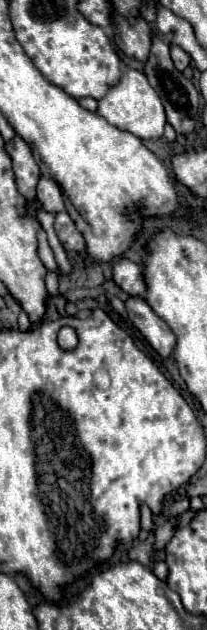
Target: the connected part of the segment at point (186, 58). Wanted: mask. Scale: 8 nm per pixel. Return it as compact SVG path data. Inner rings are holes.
M170 45L170 55L172 55L172 61L174 61L174 65L176 65L178 71L184 71L190 65L190 55L182 47Z

